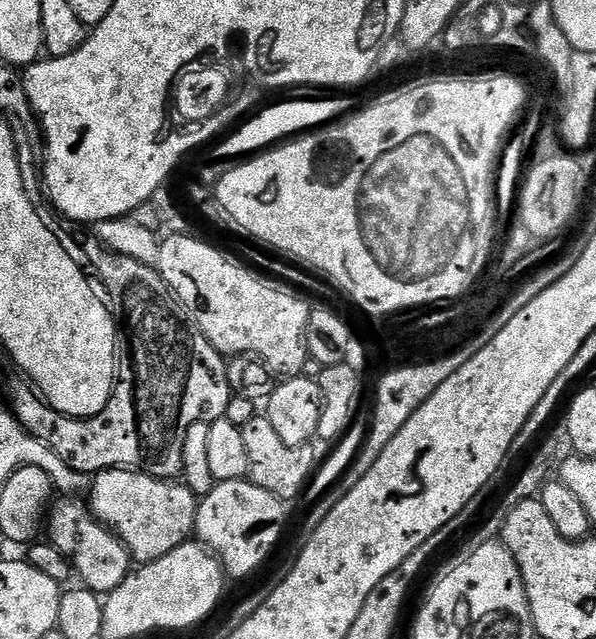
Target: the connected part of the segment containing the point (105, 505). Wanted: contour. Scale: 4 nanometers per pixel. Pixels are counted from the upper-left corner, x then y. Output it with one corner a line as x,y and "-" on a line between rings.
106,469
103,473
95,473
88,490
88,504
95,519
115,536
121,537
122,544
130,550
131,558
138,563
155,561
168,555
168,551
187,544
194,532
198,503
199,498
186,484
174,479
159,479
136,469

